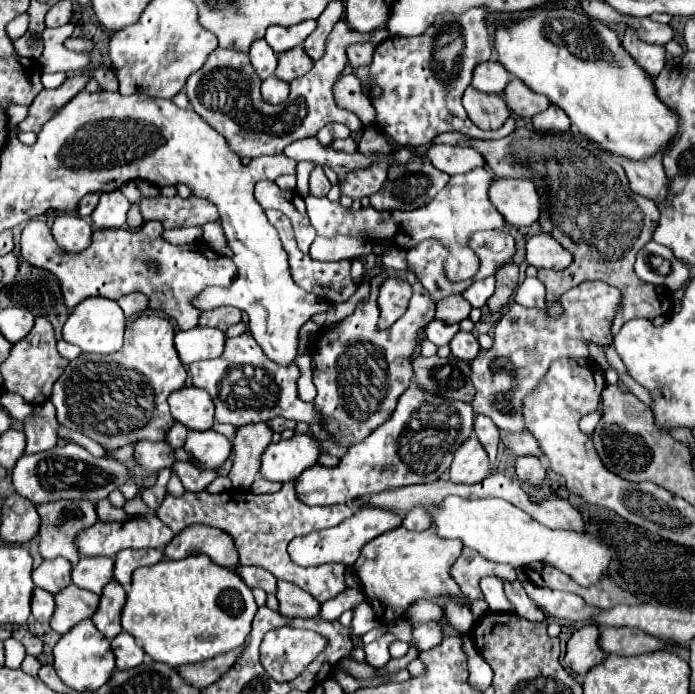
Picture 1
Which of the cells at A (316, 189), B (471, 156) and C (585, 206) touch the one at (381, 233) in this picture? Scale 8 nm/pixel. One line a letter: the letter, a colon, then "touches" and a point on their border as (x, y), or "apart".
A: touches (317, 196)
B: touches (469, 171)
C: touches (491, 171)

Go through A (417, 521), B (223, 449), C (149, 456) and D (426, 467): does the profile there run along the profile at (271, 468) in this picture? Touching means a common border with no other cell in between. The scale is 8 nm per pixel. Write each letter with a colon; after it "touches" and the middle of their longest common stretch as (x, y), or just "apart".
A: apart
B: apart
C: apart
D: touches (305, 470)

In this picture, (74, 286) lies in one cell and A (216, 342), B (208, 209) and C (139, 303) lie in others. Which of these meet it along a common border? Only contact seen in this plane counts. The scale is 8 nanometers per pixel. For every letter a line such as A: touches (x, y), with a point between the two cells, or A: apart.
A: touches (189, 329)
B: touches (157, 221)
C: touches (138, 292)

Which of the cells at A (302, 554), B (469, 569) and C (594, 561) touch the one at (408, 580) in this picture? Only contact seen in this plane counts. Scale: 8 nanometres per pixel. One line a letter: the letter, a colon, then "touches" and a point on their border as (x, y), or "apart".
A: touches (372, 539)
B: touches (453, 578)
C: touches (446, 537)

